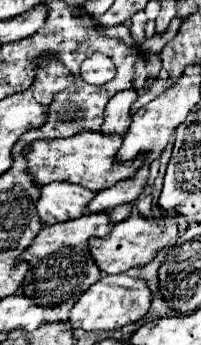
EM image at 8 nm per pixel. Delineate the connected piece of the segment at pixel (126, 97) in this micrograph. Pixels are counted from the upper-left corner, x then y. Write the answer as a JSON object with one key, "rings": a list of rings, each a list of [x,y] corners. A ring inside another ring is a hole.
{"rings":[[[125,89],[119,91],[117,95],[113,95],[113,99],[109,99],[107,107],[105,107],[105,123],[101,127],[101,131],[105,133],[125,133],[125,129],[129,129],[131,123],[131,105],[137,101],[139,93],[135,89]]]}

